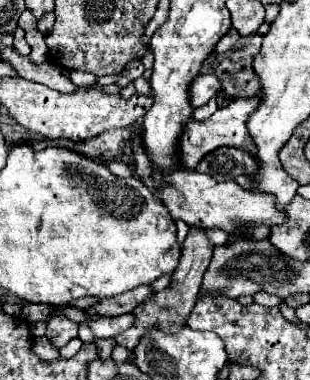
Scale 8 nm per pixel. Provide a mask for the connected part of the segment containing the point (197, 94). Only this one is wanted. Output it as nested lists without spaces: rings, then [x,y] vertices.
[[[200,75],[196,81],[192,81],[192,105],[200,107],[208,99],[212,99],[220,91],[220,81],[216,75]]]

